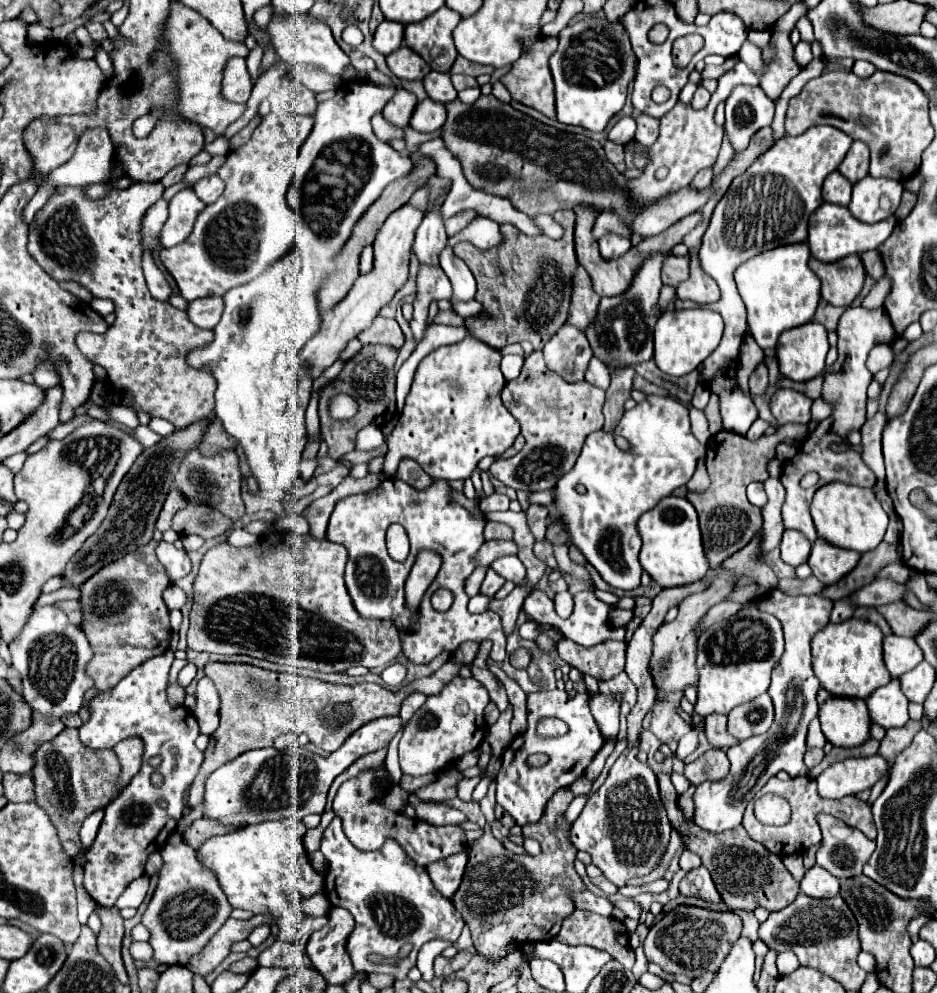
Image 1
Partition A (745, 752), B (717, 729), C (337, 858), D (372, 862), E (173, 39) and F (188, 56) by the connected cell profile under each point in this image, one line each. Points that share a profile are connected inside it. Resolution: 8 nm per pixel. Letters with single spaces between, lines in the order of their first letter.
A
B
C D
E F

